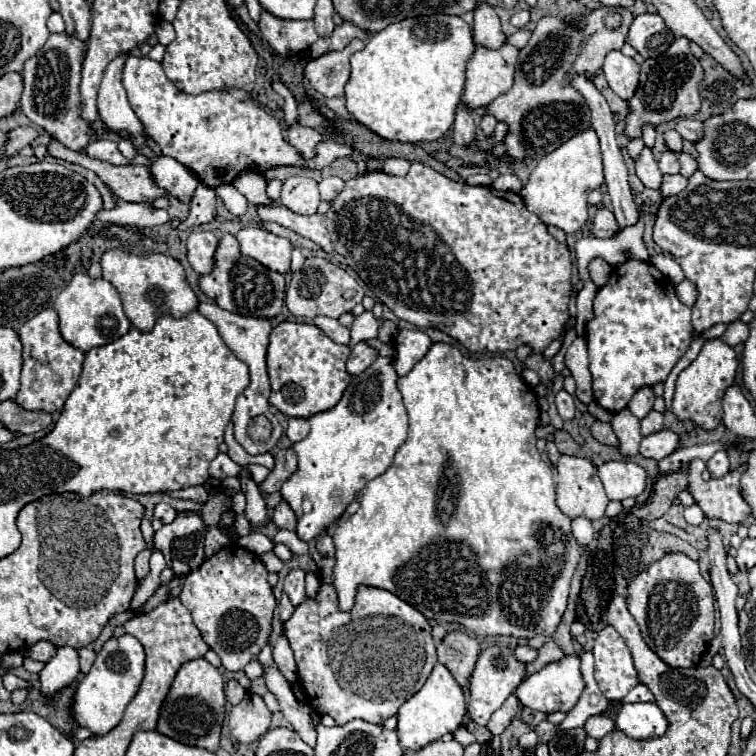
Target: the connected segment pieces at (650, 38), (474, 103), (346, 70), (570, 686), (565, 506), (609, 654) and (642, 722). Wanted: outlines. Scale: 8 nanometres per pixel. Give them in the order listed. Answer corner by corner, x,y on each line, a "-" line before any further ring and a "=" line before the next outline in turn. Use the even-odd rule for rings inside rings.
641,14
633,20
629,28
627,42
643,56
643,58
657,58
661,56
671,44
675,36
665,26
659,14
=
507,42
499,50
477,46
467,64
467,84
463,94
465,106
481,108
505,94
513,84
517,56
519,50
=
355,38
347,44
347,48
339,52
329,52
317,60
307,62
305,78
325,98
341,98
345,94
345,84
349,82
349,74
351,74
349,58
355,52
363,50
363,46
365,40
=
565,656
563,660
551,662
541,672
523,680
519,684
519,688
515,690
515,696
519,698
519,702
523,706
549,714
549,712
557,712
557,710
569,712
577,704
583,690
585,690
585,682
583,682
583,676
579,670
579,656
=
561,456
557,462
557,506
565,516
597,520
605,514
609,498
597,476
597,468
575,456
=
605,626
599,632
593,654
595,680
607,700
623,700
633,686
641,684
633,666
631,652
623,636
613,626
=
623,704
615,718
615,728
635,740
659,738
667,732
667,718
657,704

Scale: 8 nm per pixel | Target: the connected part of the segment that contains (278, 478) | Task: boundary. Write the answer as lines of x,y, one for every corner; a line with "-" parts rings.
293,448
279,450
275,454
275,468
269,472
265,482
259,486
261,492
279,492
283,482
297,470
297,454

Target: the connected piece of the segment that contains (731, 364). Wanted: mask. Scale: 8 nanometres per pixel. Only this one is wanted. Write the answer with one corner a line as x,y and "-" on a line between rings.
721,338
705,340
699,356
677,376
675,396
673,396
673,412
679,420
691,420
705,430
713,430
723,416
723,392
733,384
737,372
737,354
731,346
727,346

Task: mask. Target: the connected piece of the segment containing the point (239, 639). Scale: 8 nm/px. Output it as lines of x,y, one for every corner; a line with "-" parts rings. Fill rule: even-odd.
229,544
185,578
179,600
191,612
193,624
199,628
205,644
221,658
227,670
243,670
269,642
277,602
267,574
257,554
239,544

